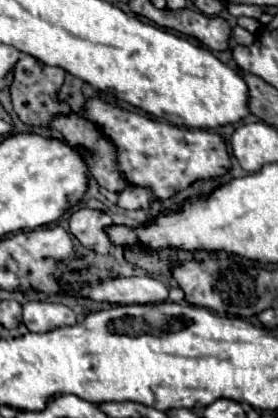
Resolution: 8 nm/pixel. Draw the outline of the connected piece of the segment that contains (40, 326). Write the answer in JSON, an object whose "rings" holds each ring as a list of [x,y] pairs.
{"rings":[[[29,301],[23,305],[23,323],[33,333],[47,333],[49,329],[75,325],[75,313],[59,303]]]}

